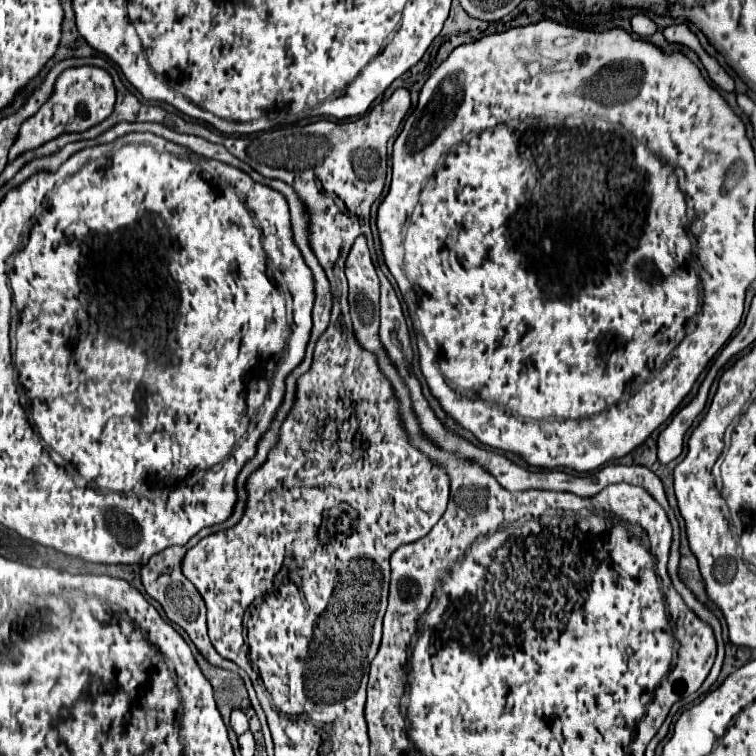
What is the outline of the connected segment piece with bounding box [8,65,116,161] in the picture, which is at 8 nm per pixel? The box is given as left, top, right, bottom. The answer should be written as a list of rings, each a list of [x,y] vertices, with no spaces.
[[[84,65],[84,67],[70,67],[62,71],[54,83],[54,91],[50,99],[38,109],[38,113],[34,113],[30,119],[26,119],[20,125],[18,137],[10,147],[8,159],[14,161],[20,153],[28,149],[36,149],[62,133],[80,133],[102,123],[112,113],[114,101],[116,101],[116,89],[112,77],[104,69]]]

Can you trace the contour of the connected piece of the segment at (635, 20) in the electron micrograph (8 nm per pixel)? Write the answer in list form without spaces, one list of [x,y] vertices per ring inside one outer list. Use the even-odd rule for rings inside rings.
[[[638,13],[632,17],[632,31],[638,35],[652,35],[652,33],[656,33],[656,23],[652,19],[648,19],[646,15]]]

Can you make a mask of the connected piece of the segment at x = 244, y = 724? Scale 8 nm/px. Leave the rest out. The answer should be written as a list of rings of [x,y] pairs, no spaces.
[[[232,709],[232,715],[230,715],[230,727],[234,729],[236,735],[242,735],[246,729],[248,729],[248,719],[244,715],[242,709]]]

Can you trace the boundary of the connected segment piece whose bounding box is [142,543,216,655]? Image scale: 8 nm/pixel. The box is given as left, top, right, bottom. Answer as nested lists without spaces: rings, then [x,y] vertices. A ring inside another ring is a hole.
[[[186,543],[184,547],[168,547],[166,551],[150,557],[150,563],[142,565],[142,583],[144,583],[146,593],[162,605],[166,617],[168,617],[172,623],[180,625],[180,627],[190,635],[190,639],[192,639],[192,643],[198,647],[198,651],[200,651],[202,655],[210,655],[210,651],[216,651],[216,649],[212,647],[212,643],[210,643],[210,639],[208,639],[206,603],[204,603],[202,595],[198,593],[198,589],[196,589],[196,587],[186,579],[186,575],[182,573],[182,559],[184,559],[184,555],[186,555],[188,549],[190,549],[190,547],[188,547],[188,543]]]

